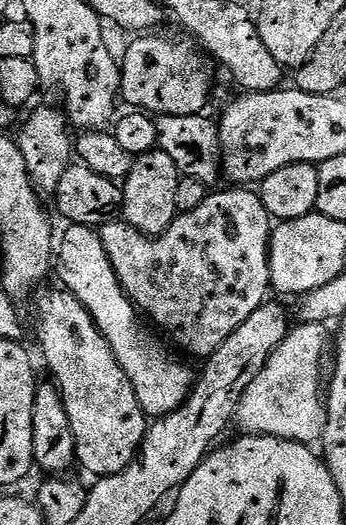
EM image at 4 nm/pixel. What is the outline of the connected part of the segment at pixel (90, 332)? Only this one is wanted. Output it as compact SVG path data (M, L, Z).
M63 289L39 292L40 300L36 303L36 327L40 330L40 347L44 350L44 363L52 370L51 378L60 388L60 396L66 405L70 417L70 429L74 429L76 442L76 463L84 466L92 477L103 477L122 473L126 465L134 461L139 453L144 435L150 426L149 416L144 414L142 405L130 385L130 377L118 365L118 357L110 349L106 337L90 317L90 313L78 301L75 295Z

